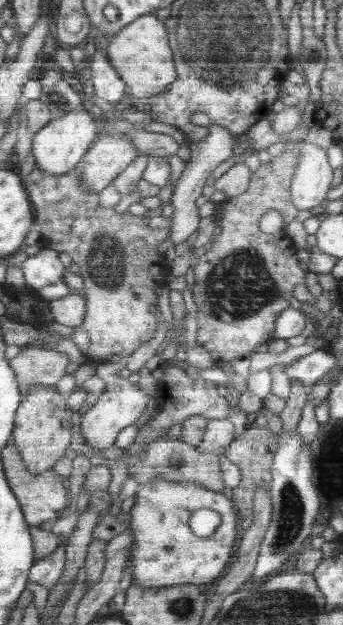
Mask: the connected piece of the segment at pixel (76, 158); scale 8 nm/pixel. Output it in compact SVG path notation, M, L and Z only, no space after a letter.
M71 111L64 117L51 119L40 131L34 134L32 155L34 155L35 167L50 175L68 173L80 163L82 155L90 149L90 143L96 137L94 131L96 131L94 119L86 111Z

